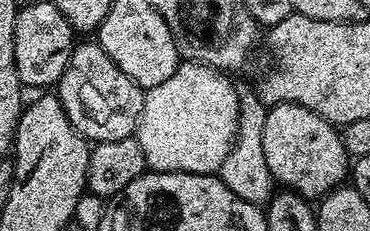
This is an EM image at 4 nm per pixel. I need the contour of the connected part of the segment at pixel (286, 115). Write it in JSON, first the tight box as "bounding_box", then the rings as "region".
{"bounding_box":[263,105,351,199],"region":[[[275,105],[268,110],[266,129],[263,131],[263,150],[276,184],[306,199],[320,199],[333,192],[344,182],[341,180],[344,177],[346,180],[351,173],[351,158],[345,149],[345,138],[338,126],[302,105]]]}

